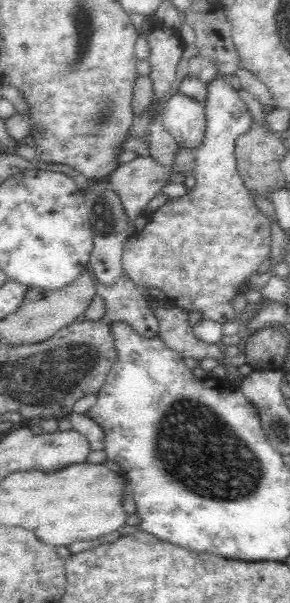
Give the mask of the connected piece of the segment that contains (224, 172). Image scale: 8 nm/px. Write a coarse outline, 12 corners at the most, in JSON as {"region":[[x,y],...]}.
{"region":[[216,66],[196,185],[125,240],[121,276],[219,323],[268,259],[242,183],[252,116]]}

